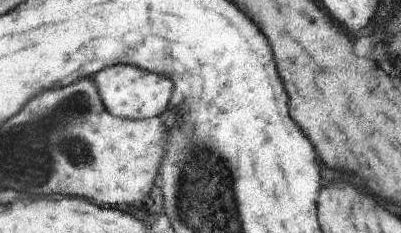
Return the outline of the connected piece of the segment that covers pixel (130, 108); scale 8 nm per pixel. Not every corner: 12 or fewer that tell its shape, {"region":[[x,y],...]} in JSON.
{"region":[[127,64],[95,81],[108,112],[132,120],[160,116],[170,77]]}

